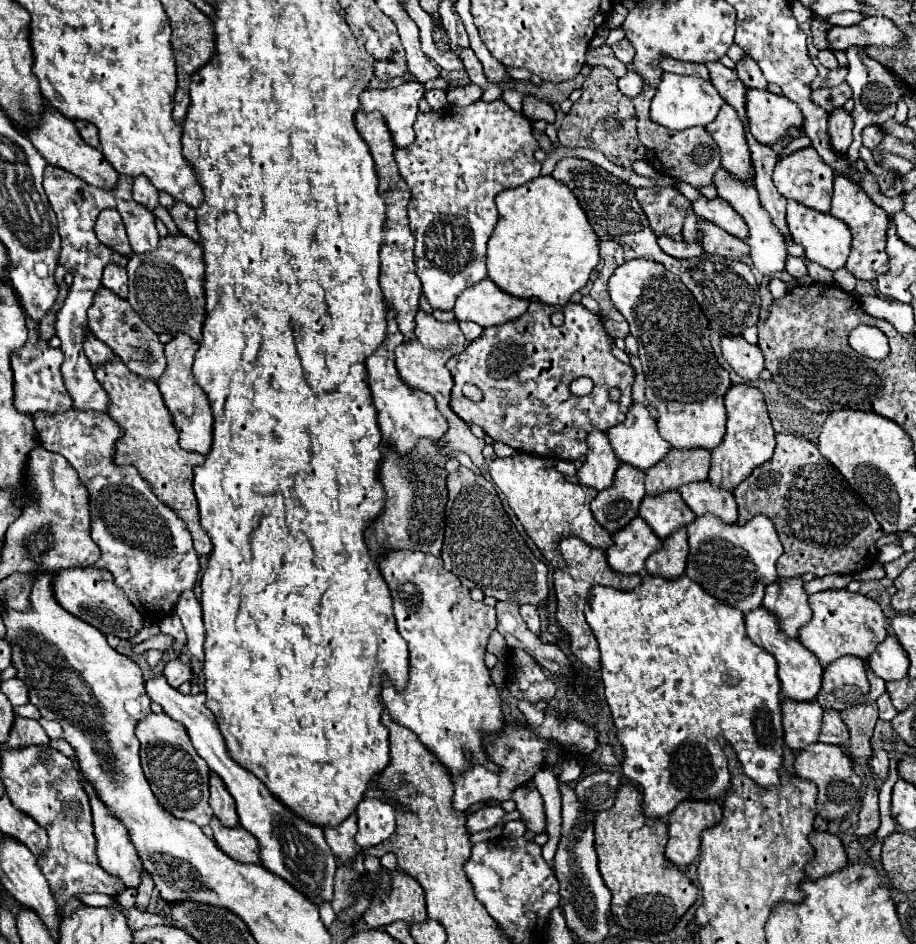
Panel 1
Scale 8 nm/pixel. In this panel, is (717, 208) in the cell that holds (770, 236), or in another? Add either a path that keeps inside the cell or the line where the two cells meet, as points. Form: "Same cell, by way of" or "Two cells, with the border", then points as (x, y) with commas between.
Two cells, with the border (719, 198), (727, 201), (746, 221), (746, 225), (749, 227), (749, 235), (745, 241)

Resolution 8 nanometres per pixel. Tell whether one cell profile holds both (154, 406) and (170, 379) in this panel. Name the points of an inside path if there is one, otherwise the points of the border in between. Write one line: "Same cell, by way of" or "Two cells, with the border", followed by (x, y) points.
Two cells, with the border (157, 382), (158, 389), (162, 392), (164, 403), (172, 416), (174, 427), (178, 432), (180, 447), (206, 456)

